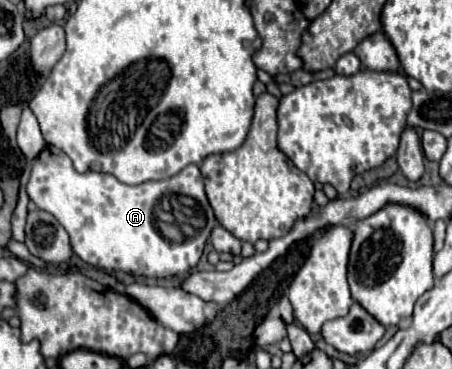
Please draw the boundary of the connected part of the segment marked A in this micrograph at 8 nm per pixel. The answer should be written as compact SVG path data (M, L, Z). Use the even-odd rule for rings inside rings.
M46 145L34 159L26 191L38 209L52 213L68 231L72 251L104 271L134 271L146 277L188 275L216 225L198 165L188 165L170 179L124 185L110 173L78 173L66 153Z

